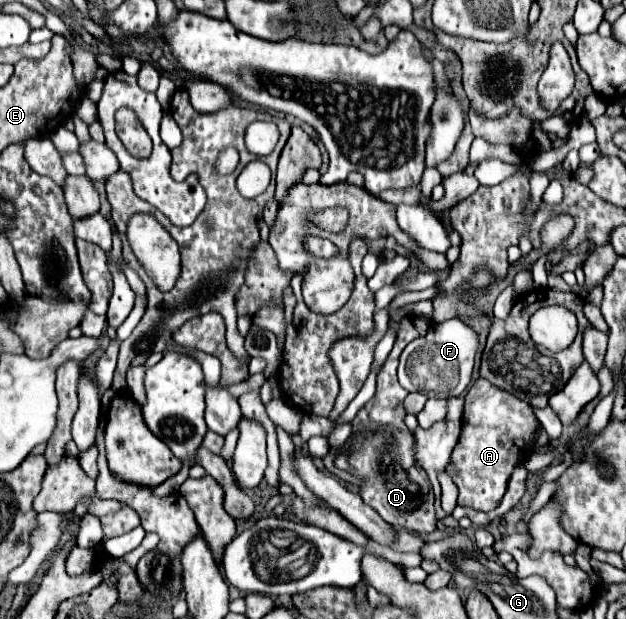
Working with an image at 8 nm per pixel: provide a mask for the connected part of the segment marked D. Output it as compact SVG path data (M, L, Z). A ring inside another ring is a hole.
M404 318L402 320L394 348L390 356L386 358L382 372L378 374L376 396L352 420L354 424L352 436L356 436L354 444L346 454L336 458L338 468L364 478L360 496L368 506L372 506L392 526L418 534L430 533L436 528L434 492L432 492L428 474L422 468L418 468L414 460L414 440L410 438L410 430L404 426L406 410L402 406L402 400L408 396L408 392L398 384L396 368L398 368L398 358L402 350L412 340L424 336L428 328L430 324L424 318Z

